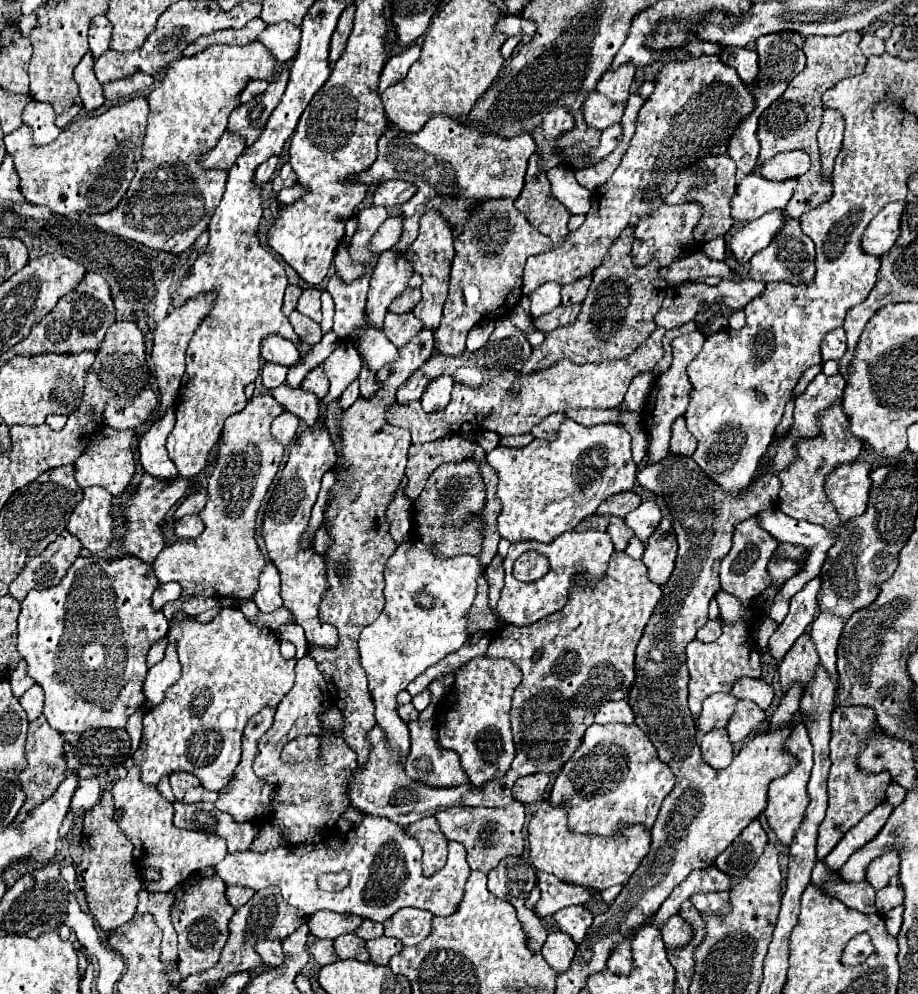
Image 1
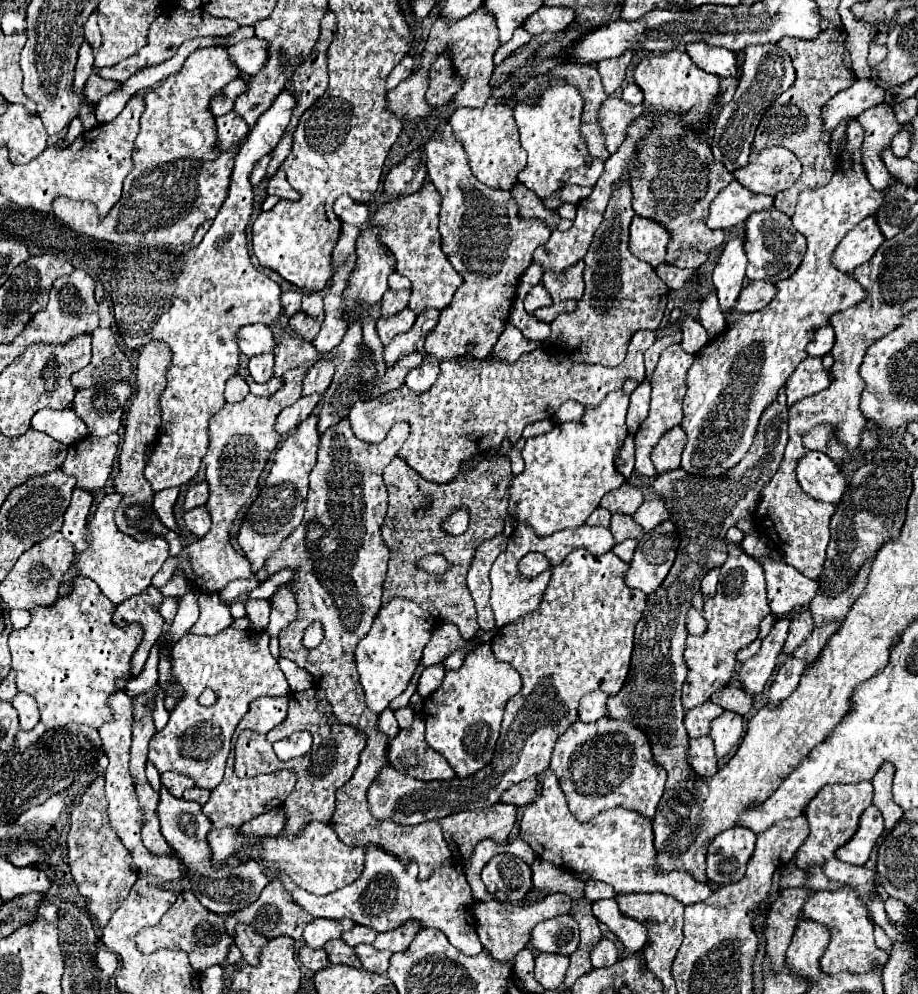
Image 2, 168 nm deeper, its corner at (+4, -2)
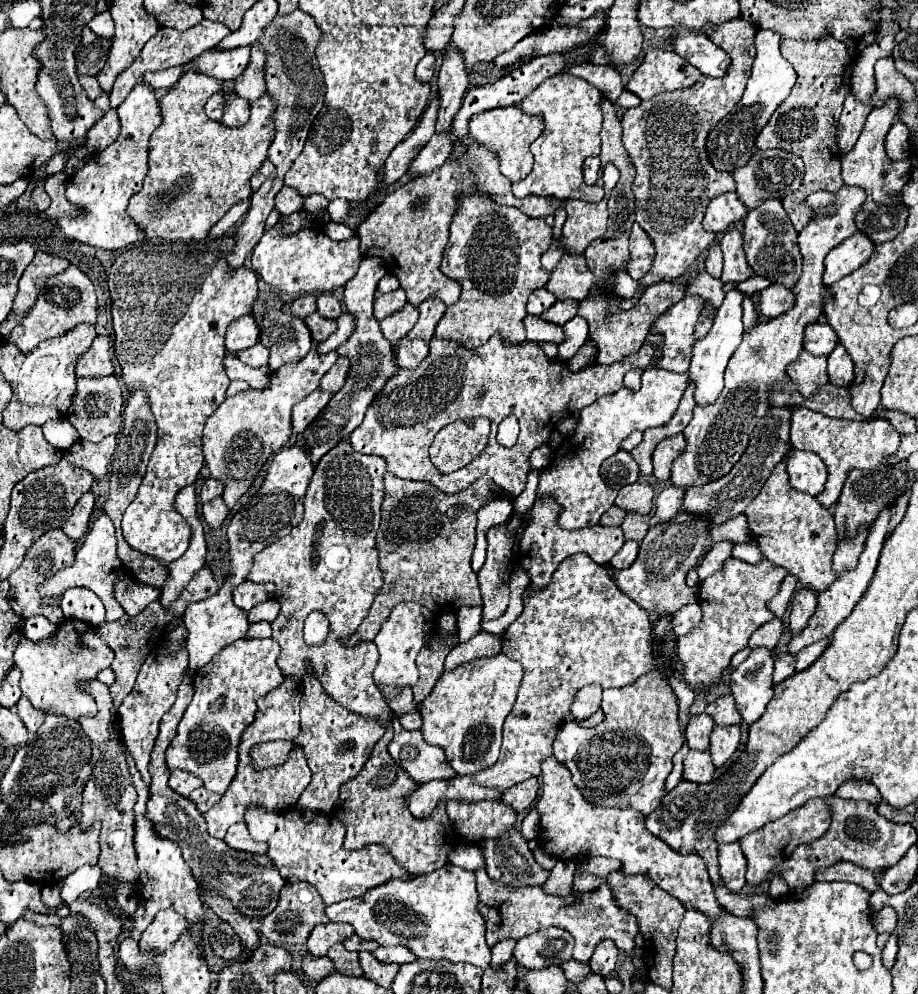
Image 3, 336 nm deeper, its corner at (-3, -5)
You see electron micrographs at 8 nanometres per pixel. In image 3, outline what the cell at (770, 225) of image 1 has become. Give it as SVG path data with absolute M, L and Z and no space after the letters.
M729 290L723 304L721 304L721 308L715 314L713 328L693 348L689 376L697 386L697 390L695 390L697 404L711 404L713 400L717 400L717 396L723 390L723 372L727 368L727 362L729 362L733 350L741 344L741 336L743 336L743 300L745 300L743 292Z

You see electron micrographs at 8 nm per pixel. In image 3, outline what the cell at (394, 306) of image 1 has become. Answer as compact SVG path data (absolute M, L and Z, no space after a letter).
M399 288L391 294L377 294L377 298L375 298L375 318L383 320L383 318L391 316L393 312L401 310L405 304L407 304L407 296L405 296L403 288Z

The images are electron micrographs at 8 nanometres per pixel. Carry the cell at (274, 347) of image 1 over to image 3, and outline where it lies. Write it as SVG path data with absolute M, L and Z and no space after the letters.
M243 316L241 320L235 320L233 324L229 324L227 328L227 338L225 338L225 344L227 344L227 350L237 354L245 348L251 348L259 342L259 326L257 322L251 318L251 316Z

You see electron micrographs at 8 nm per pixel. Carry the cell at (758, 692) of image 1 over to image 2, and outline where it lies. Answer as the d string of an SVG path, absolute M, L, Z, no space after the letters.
M724 687L720 693L712 693L710 701L716 703L716 705L720 703L722 709L734 711L734 713L738 713L738 715L742 715L742 717L744 717L744 715L750 711L750 707L752 707L752 697L746 695L740 687Z

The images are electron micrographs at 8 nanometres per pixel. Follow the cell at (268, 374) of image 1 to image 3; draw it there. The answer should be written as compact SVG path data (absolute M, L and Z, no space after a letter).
M255 344L253 348L247 348L245 352L239 352L237 358L241 362L245 362L247 366L261 368L261 366L267 366L269 364L269 350L263 344Z

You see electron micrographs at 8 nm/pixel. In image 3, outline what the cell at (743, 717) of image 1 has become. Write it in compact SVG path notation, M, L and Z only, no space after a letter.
M715 726L713 728L709 752L711 752L715 768L723 766L733 756L733 752L739 746L739 740L741 740L741 728L739 726Z

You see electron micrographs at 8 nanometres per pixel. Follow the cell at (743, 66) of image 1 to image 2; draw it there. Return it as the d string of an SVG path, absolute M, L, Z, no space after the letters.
M694 43L686 45L686 53L706 73L714 73L718 77L736 77L736 57L726 47L714 47L706 43Z

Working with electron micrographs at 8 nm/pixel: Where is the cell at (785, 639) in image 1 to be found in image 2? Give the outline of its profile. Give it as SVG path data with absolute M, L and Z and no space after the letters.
M788 617L778 619L776 625L772 627L772 631L762 639L760 651L752 659L740 663L736 677L742 685L742 689L750 697L758 695L766 687L766 683L768 683L768 679L776 667L776 657L780 655L784 639L788 635L788 625L790 625Z

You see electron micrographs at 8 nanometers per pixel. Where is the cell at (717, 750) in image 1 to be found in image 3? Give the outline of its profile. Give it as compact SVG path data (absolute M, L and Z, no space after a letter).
M691 750L683 760L683 778L691 782L711 782L715 774L715 766L711 762L711 754L707 750Z

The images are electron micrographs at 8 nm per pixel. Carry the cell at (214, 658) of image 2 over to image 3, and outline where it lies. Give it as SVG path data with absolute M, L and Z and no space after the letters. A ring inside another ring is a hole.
M273 638L267 640L237 640L227 646L223 646L211 662L207 662L203 668L199 668L193 676L193 688L195 696L185 710L177 734L167 746L165 758L169 770L181 768L185 772L191 772L199 776L207 790L223 794L227 786L231 784L237 768L237 746L241 732L247 728L247 724L253 722L257 700L273 688L281 686L281 680L285 680L281 668L277 666L279 658L279 644ZM219 696L225 696L225 706L219 712L209 712L209 704L215 702Z

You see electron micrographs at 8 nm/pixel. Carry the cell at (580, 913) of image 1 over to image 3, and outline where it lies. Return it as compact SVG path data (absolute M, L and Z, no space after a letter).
M553 926L541 932L523 936L517 942L513 956L521 966L533 970L533 968L545 968L545 966L573 960L573 948L575 948L575 942L571 932Z

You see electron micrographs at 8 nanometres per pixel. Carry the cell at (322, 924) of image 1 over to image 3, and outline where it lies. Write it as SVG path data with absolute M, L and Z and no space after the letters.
M335 922L319 924L311 932L311 936L307 940L307 948L313 956L325 956L333 944L343 942L349 936L353 936L351 924L335 924Z

